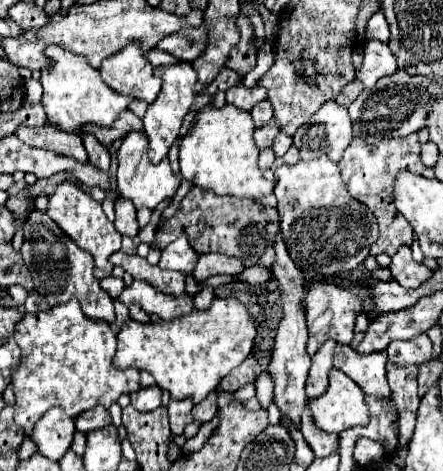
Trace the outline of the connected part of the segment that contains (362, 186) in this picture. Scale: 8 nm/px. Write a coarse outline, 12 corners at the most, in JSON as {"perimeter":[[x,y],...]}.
{"perimeter":[[417,133],[369,145],[337,165],[351,197],[377,217],[371,255],[393,257],[413,229],[393,205],[399,171],[425,171]]}

